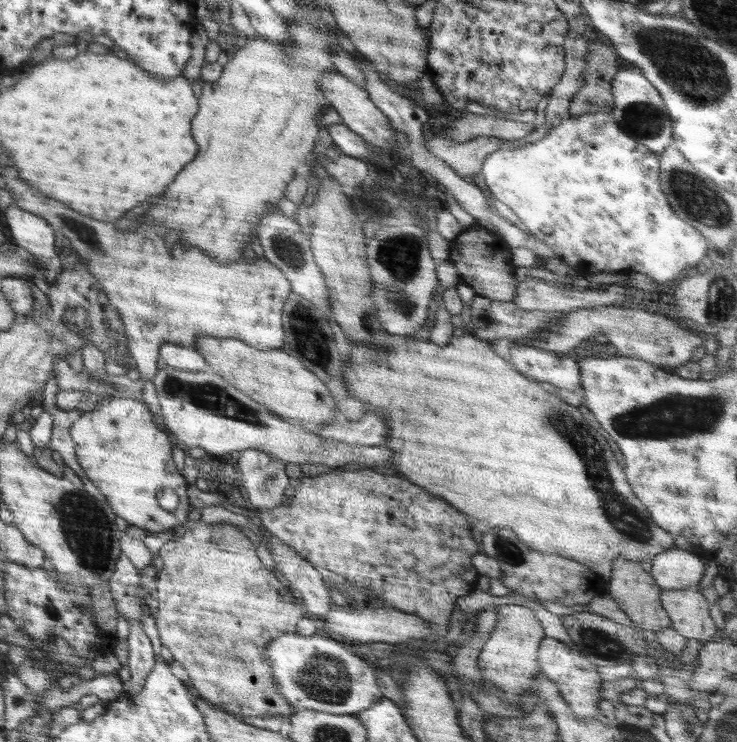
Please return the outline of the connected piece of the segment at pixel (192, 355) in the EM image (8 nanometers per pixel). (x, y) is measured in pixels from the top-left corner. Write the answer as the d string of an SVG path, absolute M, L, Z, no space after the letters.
M165 342L160 347L159 358L164 360L164 364L183 371L210 370L206 361L202 358L202 355L193 347L193 345L180 346Z

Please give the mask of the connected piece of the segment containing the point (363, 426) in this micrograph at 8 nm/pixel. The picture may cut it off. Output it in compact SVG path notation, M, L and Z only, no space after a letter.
M337 409L330 423L316 429L324 442L342 442L349 448L382 444L382 440L386 440L386 432L388 428L380 422L378 414L366 414L364 418L354 421Z

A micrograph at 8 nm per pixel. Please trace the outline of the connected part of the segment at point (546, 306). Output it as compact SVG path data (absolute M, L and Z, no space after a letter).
M533 277L526 278L517 283L517 291L513 300L520 308L526 310L541 310L546 312L574 312L584 308L594 308L598 306L616 305L616 302L626 302L629 288L618 282L608 284L608 288L586 288L562 290L554 284L550 284L544 279Z

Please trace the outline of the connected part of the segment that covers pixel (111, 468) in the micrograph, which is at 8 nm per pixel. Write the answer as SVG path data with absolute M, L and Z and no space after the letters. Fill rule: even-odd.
M109 397L97 403L93 411L84 412L70 428L71 439L75 444L75 456L78 465L86 473L92 484L106 497L113 513L124 519L128 525L146 531L146 535L167 536L174 533L174 528L188 521L188 513L192 509L187 495L187 483L176 472L172 455L172 444L175 439L162 431L153 413L145 402L132 398ZM161 488L172 489L180 497L179 506L173 510L165 510L159 506L157 494Z

